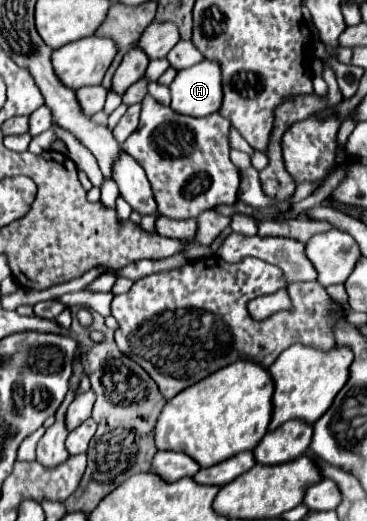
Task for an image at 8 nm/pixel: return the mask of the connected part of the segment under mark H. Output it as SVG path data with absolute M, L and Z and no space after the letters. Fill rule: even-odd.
M203 60L197 66L179 70L171 84L171 108L187 116L209 116L221 108L221 70L217 62Z

